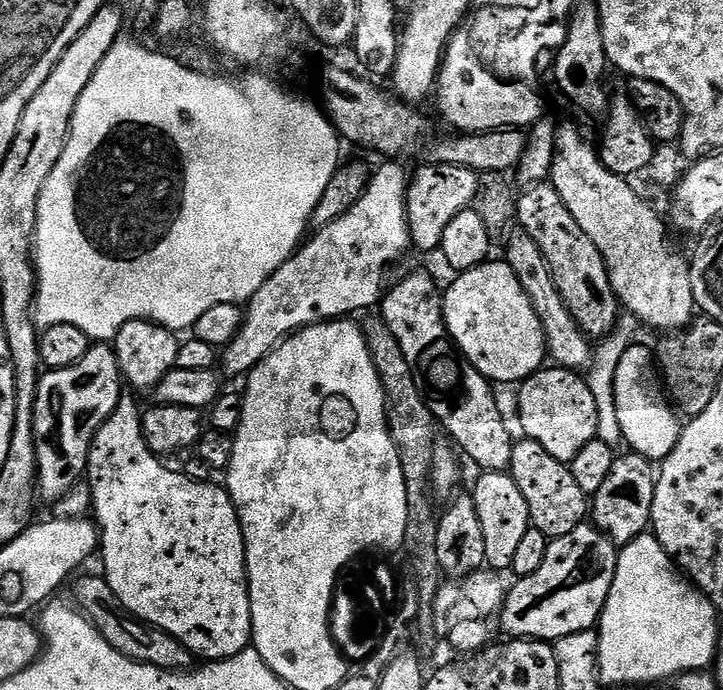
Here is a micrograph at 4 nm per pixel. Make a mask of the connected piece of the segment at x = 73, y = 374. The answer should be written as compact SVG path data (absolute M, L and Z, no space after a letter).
M96 342L74 366L54 368L45 371L40 378L38 394L34 402L34 438L36 439L36 474L38 477L38 496L41 501L55 502L68 492L73 484L85 479L88 470L88 451L96 432L107 420L111 420L120 404L122 377L116 361L115 351L107 343Z

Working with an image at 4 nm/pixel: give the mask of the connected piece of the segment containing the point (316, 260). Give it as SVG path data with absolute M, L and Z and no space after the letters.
M384 162L380 169L371 173L366 190L362 194L362 198L358 198L358 202L354 202L354 206L350 206L350 210L346 210L346 214L342 214L334 222L330 222L325 228L313 231L308 239L301 243L300 247L293 252L291 258L268 279L265 284L258 290L258 294L254 294L252 299L247 301L246 311L244 312L244 321L238 330L238 334L232 339L222 352L222 368L224 364L223 375L240 376L252 371L254 366L258 366L258 362L262 362L262 358L266 358L274 349L284 340L288 339L293 332L298 332L302 328L308 328L311 324L323 324L325 320L339 320L341 318L351 317L351 312L360 312L363 308L375 309L379 305L385 291L386 285L389 283L388 271L403 258L412 248L412 235L408 229L408 186L410 183L409 173L404 173L404 168L400 162Z

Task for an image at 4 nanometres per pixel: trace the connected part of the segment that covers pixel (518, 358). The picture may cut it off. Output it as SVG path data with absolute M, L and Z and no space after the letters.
M507 262L492 263L479 264L455 277L456 281L443 293L444 321L460 355L465 356L489 382L516 386L545 367L548 344L544 341L542 322L538 322L538 314L534 314L534 306L530 306L530 298L526 290L522 290L522 282L518 282L512 267Z

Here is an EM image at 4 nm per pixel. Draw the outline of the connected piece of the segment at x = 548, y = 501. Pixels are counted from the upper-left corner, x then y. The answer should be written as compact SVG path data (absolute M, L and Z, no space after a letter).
M520 438L513 443L510 475L514 478L514 482L518 482L518 490L522 490L522 498L526 498L526 506L530 506L532 527L540 531L543 536L548 537L549 541L570 534L570 530L574 530L579 524L585 523L590 512L589 497L584 496L581 488L578 487L578 482L574 482L571 467L558 462L558 458L554 458L554 454L549 454L545 448L538 446L538 442Z

